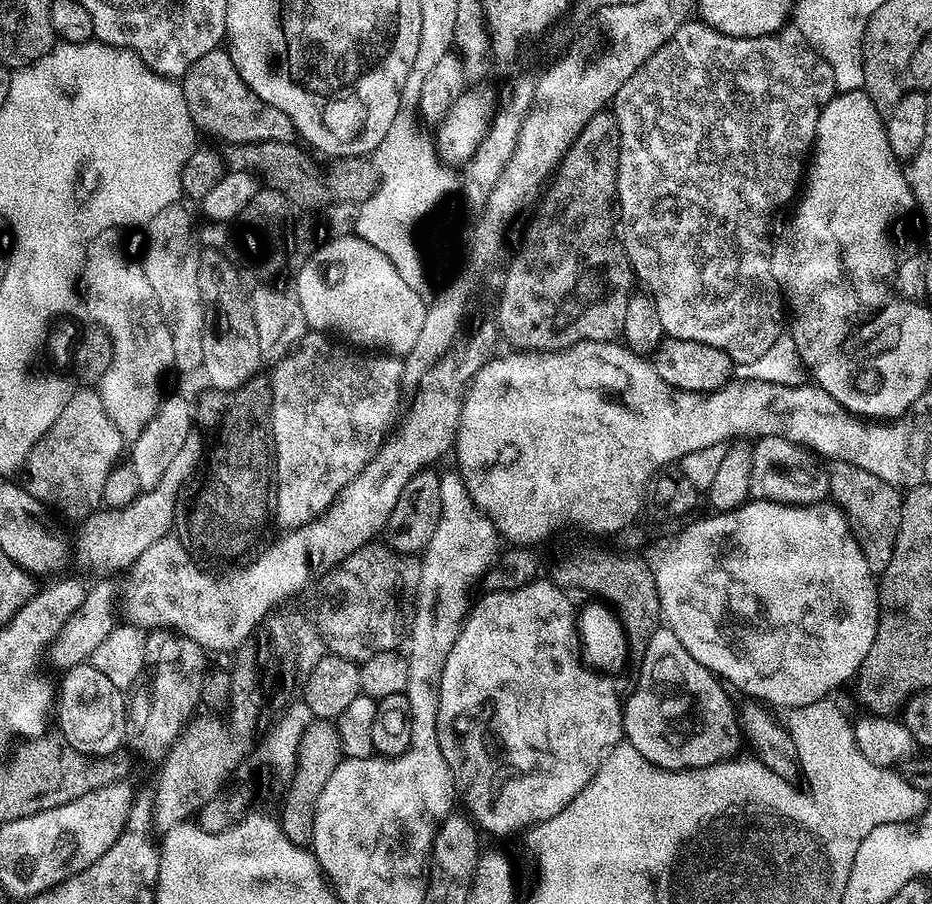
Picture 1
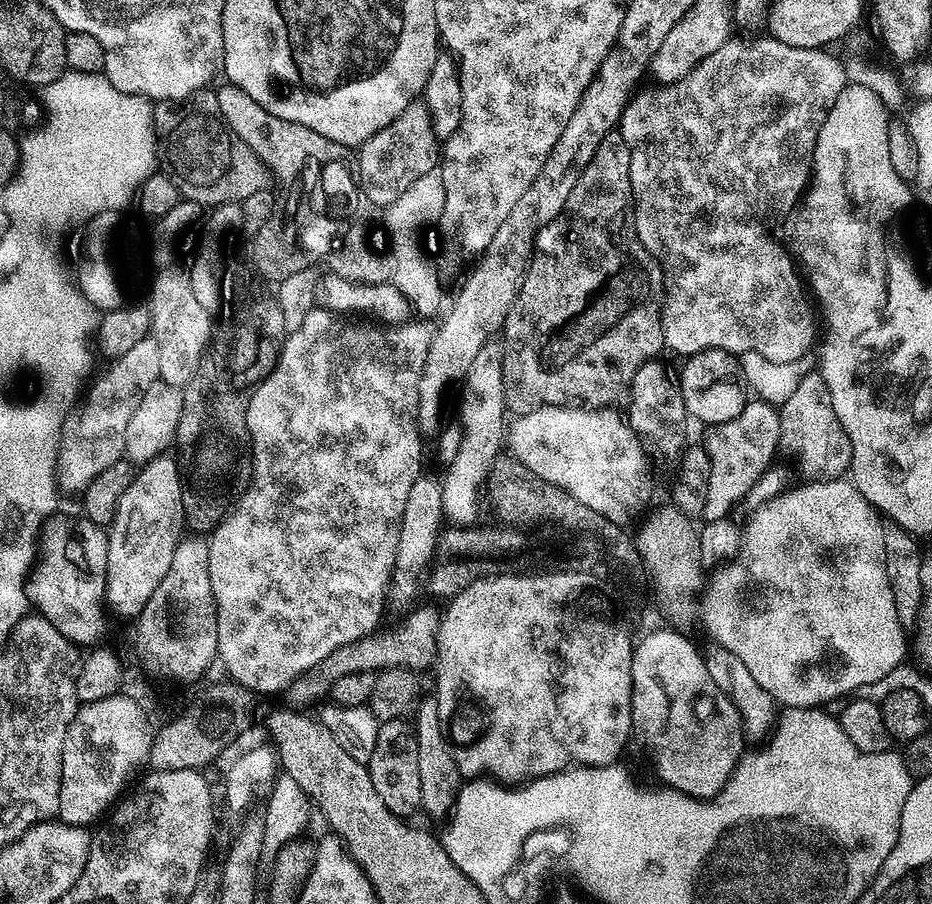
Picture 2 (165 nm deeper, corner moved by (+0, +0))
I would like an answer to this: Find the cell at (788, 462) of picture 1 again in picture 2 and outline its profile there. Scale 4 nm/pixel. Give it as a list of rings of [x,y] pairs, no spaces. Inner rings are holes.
[[[819,371],[807,372],[798,390],[778,408],[780,414],[780,448],[788,456],[796,456],[803,479],[808,482],[841,479],[851,469],[852,447],[846,430],[834,414],[830,390]]]

